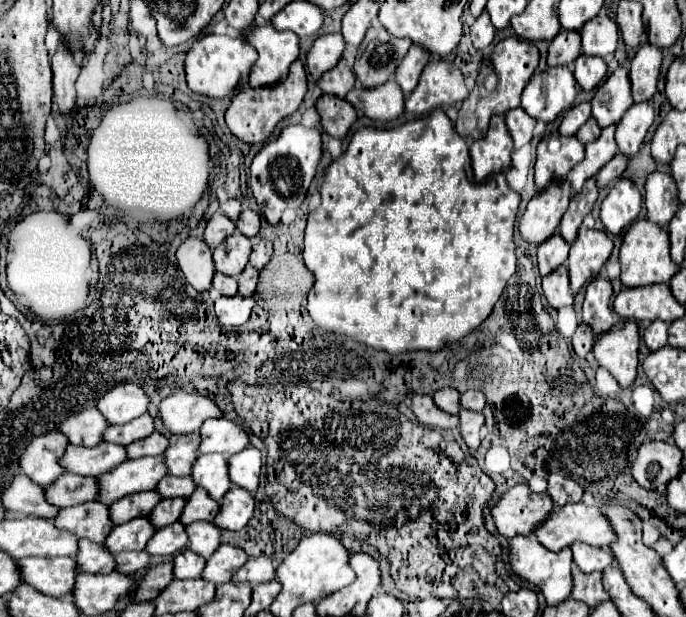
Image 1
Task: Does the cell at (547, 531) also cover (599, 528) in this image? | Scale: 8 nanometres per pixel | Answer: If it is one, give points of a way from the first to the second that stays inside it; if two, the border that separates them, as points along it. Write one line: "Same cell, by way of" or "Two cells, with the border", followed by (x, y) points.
Same cell, by way of (573, 523)

